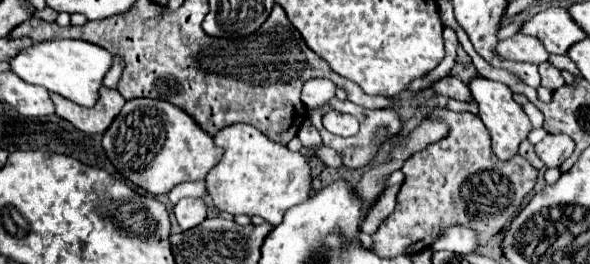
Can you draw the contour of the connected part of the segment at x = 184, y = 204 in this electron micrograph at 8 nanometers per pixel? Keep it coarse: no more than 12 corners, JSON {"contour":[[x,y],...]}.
{"contour":[[182,198],[174,216],[182,230],[206,218],[202,198]]}

